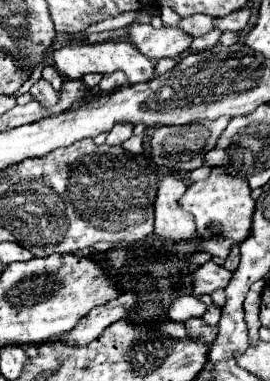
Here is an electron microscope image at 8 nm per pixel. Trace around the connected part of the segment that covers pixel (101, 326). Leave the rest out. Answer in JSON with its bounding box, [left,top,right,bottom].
[56,293,138,345]

